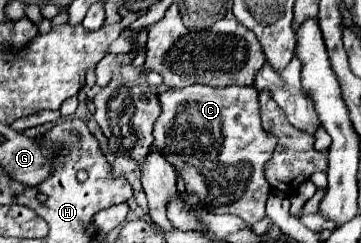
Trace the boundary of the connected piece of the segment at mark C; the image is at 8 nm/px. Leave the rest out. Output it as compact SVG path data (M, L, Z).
M189 85L189 87L185 87L185 89L169 89L169 91L165 91L165 93L159 95L159 101L161 101L163 111L161 111L159 119L155 121L155 131L153 131L153 135L155 135L155 147L163 153L163 157L165 157L175 169L179 169L179 173L181 173L181 177L183 177L183 181L185 181L185 189L187 189L189 193L199 195L201 207L203 207L205 211L211 211L211 213L231 213L231 215L241 217L241 219L243 219L245 223L249 223L249 225L261 221L261 219L267 215L267 213L265 213L265 203L267 203L267 197L269 197L271 187L269 187L269 183L267 183L267 179L265 179L265 175L263 175L263 167L265 167L265 163L271 159L273 149L275 149L275 145L277 145L277 139L275 139L273 135L267 135L267 133L263 131L261 123L259 123L259 101L257 101L257 95L259 95L259 93L257 93L253 87L237 87L237 85L219 87L219 89L205 87L205 85Z

